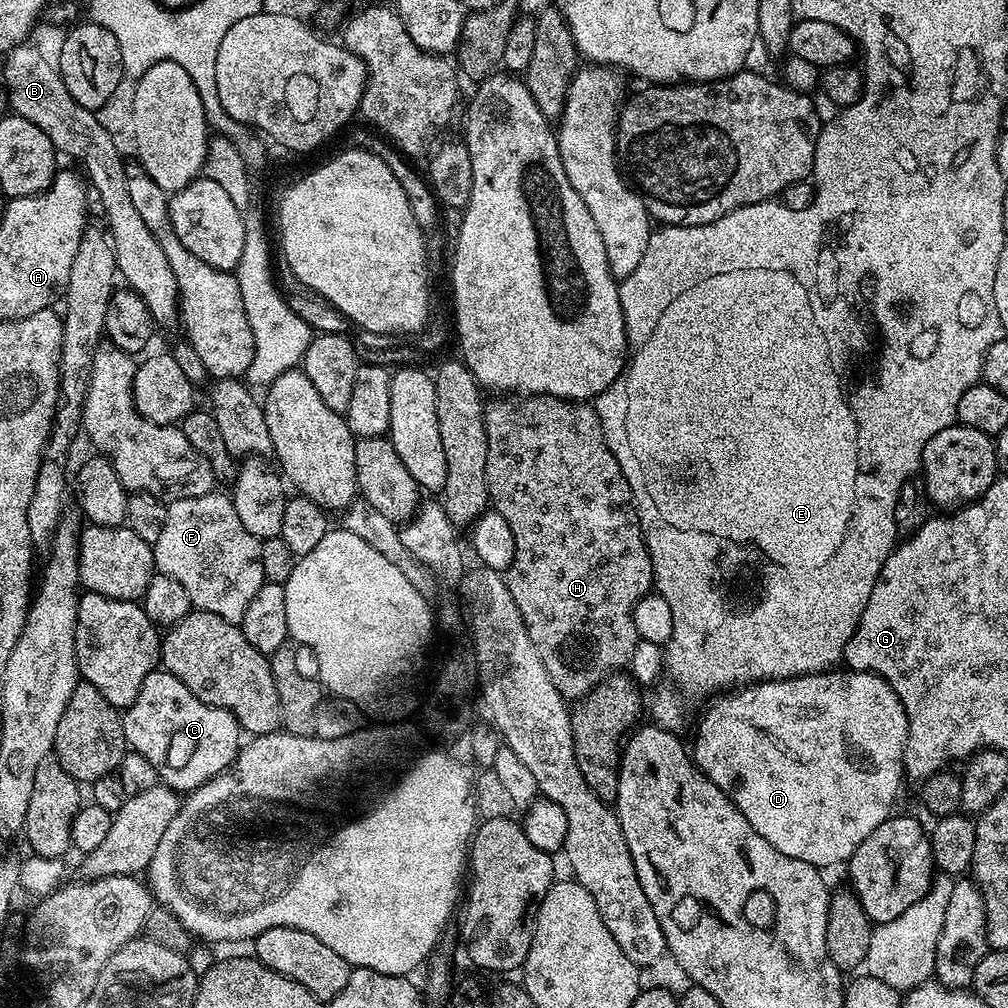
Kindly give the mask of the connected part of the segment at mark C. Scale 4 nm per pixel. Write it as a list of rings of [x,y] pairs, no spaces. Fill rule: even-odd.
[[[163,670],[150,673],[146,682],[142,682],[138,698],[134,698],[132,705],[123,709],[122,719],[129,749],[142,754],[142,758],[154,766],[157,777],[180,794],[193,792],[213,776],[229,771],[235,765],[242,747],[242,729],[230,710],[202,702],[181,680]]]

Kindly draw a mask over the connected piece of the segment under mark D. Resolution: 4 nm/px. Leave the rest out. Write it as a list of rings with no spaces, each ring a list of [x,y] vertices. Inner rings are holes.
[[[829,670],[827,672],[812,672],[809,676],[791,676],[788,680],[762,680],[747,686],[737,687],[723,694],[717,695],[711,701],[712,705],[704,712],[700,720],[700,729],[696,732],[696,752],[694,748],[694,763],[705,776],[709,776],[718,787],[742,810],[746,822],[770,842],[782,854],[790,858],[798,858],[802,862],[810,862],[821,870],[827,870],[831,864],[843,865],[852,859],[854,850],[882,826],[888,817],[893,815],[896,795],[900,792],[900,779],[905,779],[904,747],[908,737],[908,719],[904,713],[902,702],[898,694],[888,683],[872,672],[854,672],[843,670]]]

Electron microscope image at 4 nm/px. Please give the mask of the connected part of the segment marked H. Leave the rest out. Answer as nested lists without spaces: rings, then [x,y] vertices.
[[[531,394],[523,398],[492,398],[492,401],[487,401],[484,410],[484,422],[489,442],[485,458],[488,499],[494,511],[506,518],[510,534],[514,534],[514,562],[506,573],[510,598],[514,598],[514,606],[518,606],[518,614],[522,614],[522,622],[530,634],[530,642],[534,642],[534,650],[538,650],[538,658],[542,658],[542,666],[546,666],[550,682],[554,682],[565,701],[575,702],[592,691],[604,677],[613,675],[617,670],[623,669],[620,668],[623,664],[625,667],[631,661],[638,643],[638,633],[632,621],[632,608],[641,596],[649,595],[654,588],[652,563],[644,541],[644,532],[640,528],[640,519],[636,517],[636,506],[632,503],[632,491],[628,488],[614,454],[608,448],[600,419],[591,403]]]

